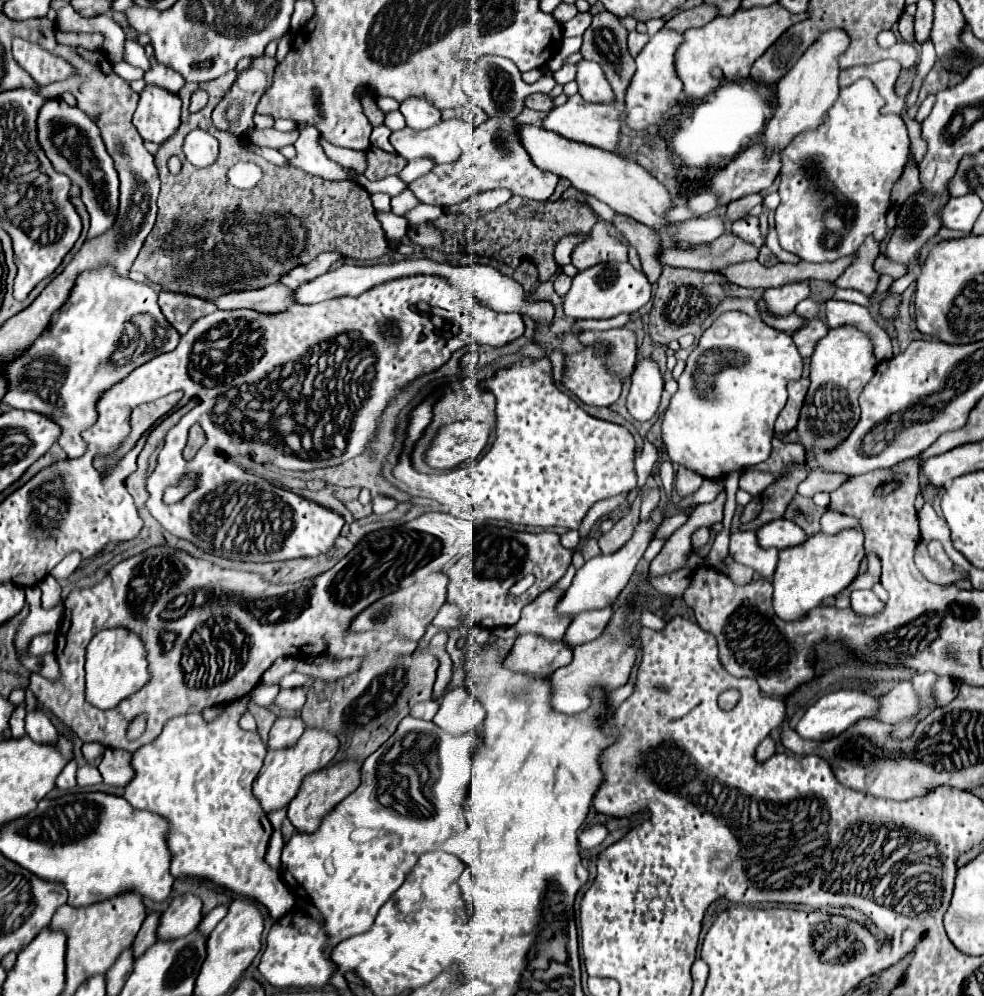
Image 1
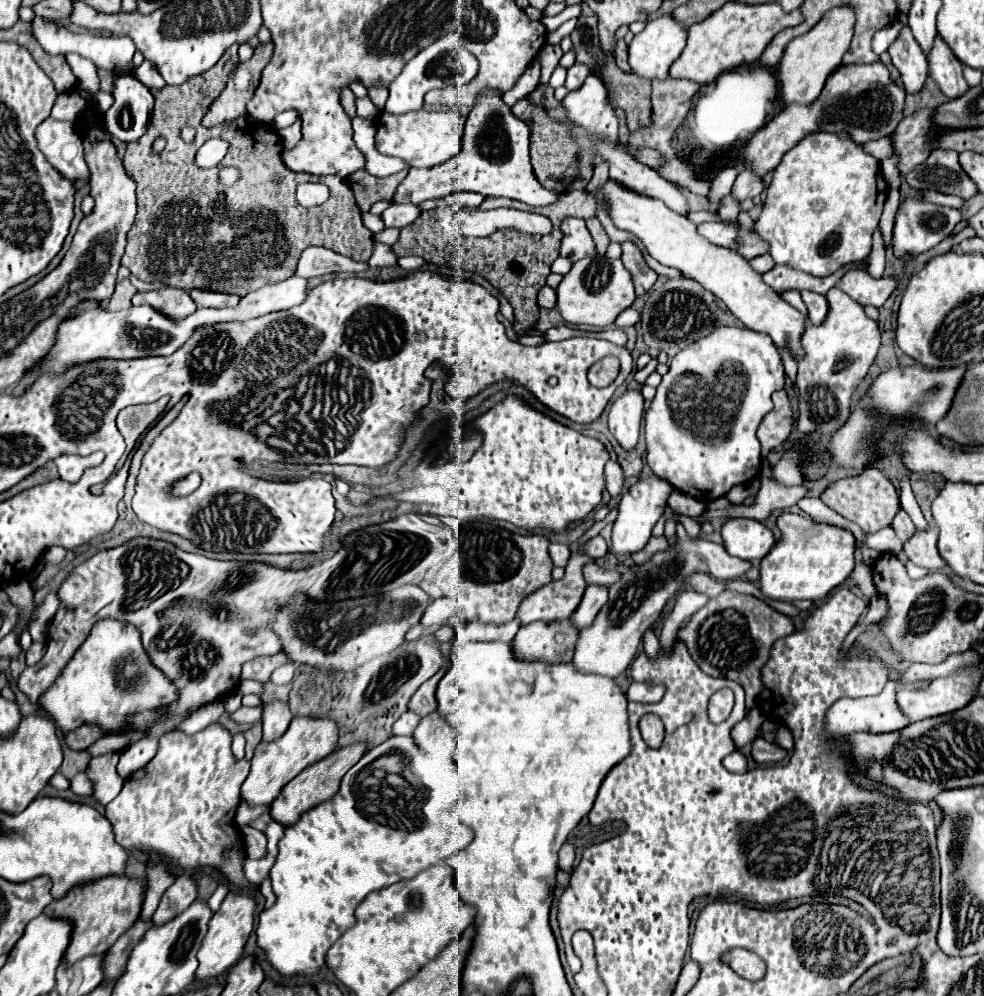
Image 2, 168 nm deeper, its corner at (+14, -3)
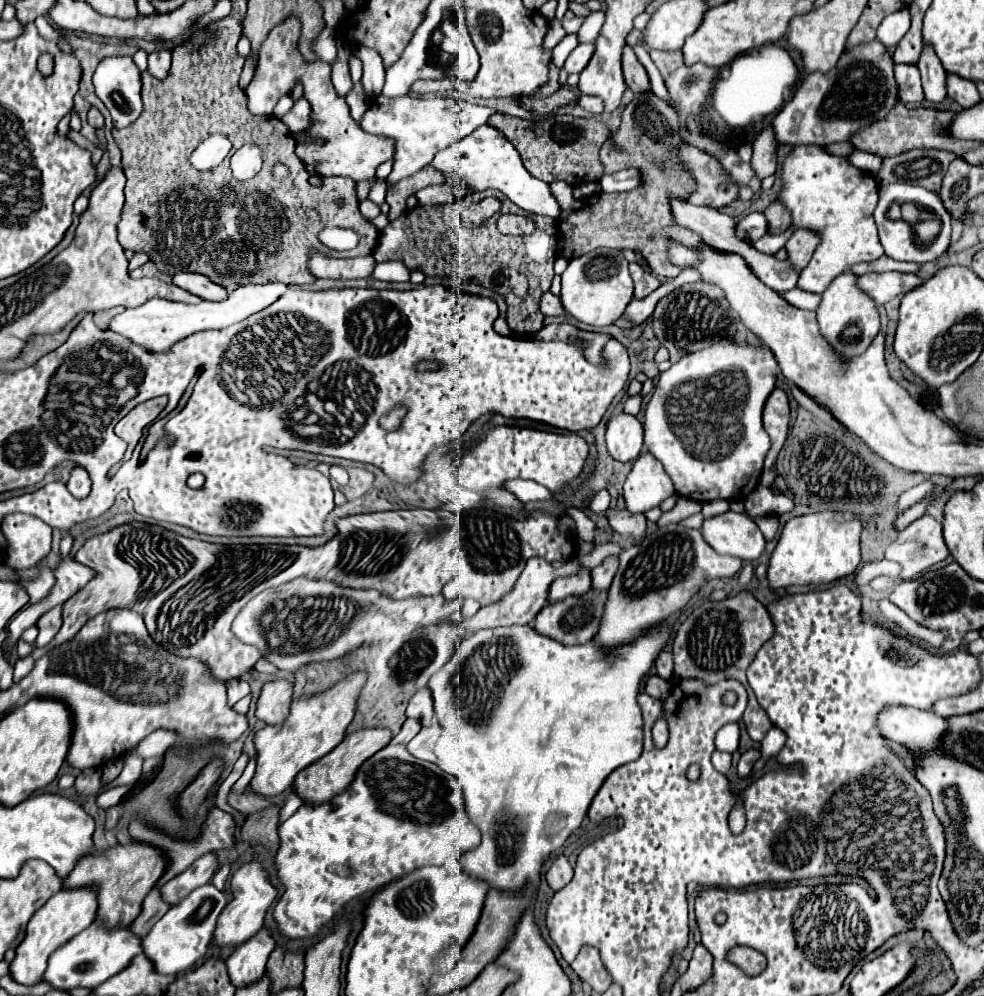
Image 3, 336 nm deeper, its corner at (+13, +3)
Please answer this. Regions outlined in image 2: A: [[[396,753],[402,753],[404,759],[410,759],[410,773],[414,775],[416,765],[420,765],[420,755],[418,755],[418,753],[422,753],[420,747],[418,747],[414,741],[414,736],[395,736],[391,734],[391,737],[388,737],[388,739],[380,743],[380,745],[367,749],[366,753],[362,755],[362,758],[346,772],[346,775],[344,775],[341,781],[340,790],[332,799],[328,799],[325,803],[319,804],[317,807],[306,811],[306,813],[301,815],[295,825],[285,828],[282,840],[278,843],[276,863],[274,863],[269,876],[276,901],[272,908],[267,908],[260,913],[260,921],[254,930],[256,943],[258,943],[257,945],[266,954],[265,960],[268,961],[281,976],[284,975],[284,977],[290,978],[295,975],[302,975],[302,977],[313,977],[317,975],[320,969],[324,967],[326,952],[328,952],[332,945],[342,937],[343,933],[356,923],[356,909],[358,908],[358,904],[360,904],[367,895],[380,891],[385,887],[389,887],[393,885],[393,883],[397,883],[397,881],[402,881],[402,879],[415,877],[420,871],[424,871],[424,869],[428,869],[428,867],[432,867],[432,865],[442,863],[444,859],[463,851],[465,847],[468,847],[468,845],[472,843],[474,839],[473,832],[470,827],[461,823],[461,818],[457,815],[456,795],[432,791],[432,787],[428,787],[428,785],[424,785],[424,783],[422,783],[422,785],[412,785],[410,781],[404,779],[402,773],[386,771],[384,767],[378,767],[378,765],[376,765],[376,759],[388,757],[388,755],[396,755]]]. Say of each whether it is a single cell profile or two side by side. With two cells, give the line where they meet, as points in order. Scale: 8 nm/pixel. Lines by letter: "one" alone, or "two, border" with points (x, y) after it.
A: one

